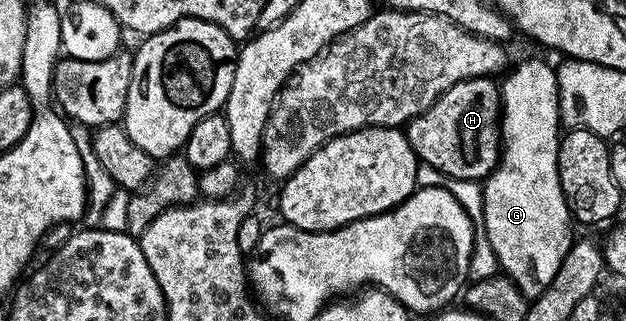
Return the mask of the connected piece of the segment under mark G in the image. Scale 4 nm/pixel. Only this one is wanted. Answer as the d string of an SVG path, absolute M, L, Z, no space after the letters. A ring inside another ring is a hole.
M525 60L525 61L523 61L523 62L522 62L522 64L517 64L517 65L515 65L515 66L514 66L514 68L513 68L513 69L512 69L512 68L513 68L513 65L512 65L512 67L510 67L510 68L509 68L509 69L508 69L508 72L507 72L507 75L506 75L506 76L505 76L505 77L504 77L504 79L505 79L505 78L506 78L506 80L505 80L505 81L504 81L504 80L503 80L503 79L502 79L502 80L501 80L501 81L500 81L500 84L499 84L499 87L500 87L500 90L501 90L501 146L502 146L502 150L501 150L501 158L500 158L500 161L499 161L499 163L498 163L498 165L497 165L497 168L496 168L496 169L495 169L495 171L494 171L494 172L492 172L492 174L491 174L491 175L489 175L489 177L488 177L488 178L487 178L487 179L486 179L486 180L485 180L485 181L484 181L484 184L483 184L483 191L484 191L484 193L485 193L485 214L484 214L484 217L483 217L483 225L484 225L484 224L485 224L485 228L483 228L483 235L484 235L484 236L485 236L485 237L487 237L487 239L488 239L488 240L489 240L489 241L490 241L490 242L491 242L491 250L495 250L495 254L496 254L496 255L497 255L497 263L498 263L498 265L499 265L499 268L500 268L500 271L501 271L501 272L502 272L502 273L504 273L504 275L506 275L506 276L509 276L509 277L511 277L511 279L513 279L513 281L514 281L514 282L516 282L516 284L517 284L517 285L518 285L518 286L519 286L519 287L520 287L520 288L521 288L521 289L522 289L522 290L523 290L523 294L524 294L524 295L525 295L525 296L527 296L527 297L530 297L530 298L532 298L532 297L535 297L535 296L538 296L538 295L539 295L539 294L543 294L543 290L547 290L547 286L551 286L551 278L555 278L555 274L559 274L559 266L560 266L560 265L561 265L561 263L562 263L562 262L563 262L563 258L564 258L564 257L565 257L565 256L566 256L566 255L567 255L567 253L568 253L568 252L569 252L569 246L570 246L570 243L571 243L571 237L569 237L569 224L570 224L570 225L571 225L571 213L570 213L570 211L569 211L569 207L568 207L568 206L567 206L567 202L566 202L566 201L565 201L565 195L564 195L564 194L563 194L563 190L562 190L562 189L561 189L561 183L560 183L560 182L559 182L559 170L558 170L558 169L557 169L557 155L558 155L558 154L559 154L559 146L560 146L560 145L561 145L561 138L562 138L562 132L563 132L563 125L562 125L562 122L561 122L561 113L560 113L560 112L558 112L558 111L556 111L556 109L557 109L557 107L558 107L558 106L559 106L559 98L558 98L558 97L557 97L557 96L556 96L556 95L555 95L555 94L553 94L553 93L556 93L556 91L557 91L557 70L556 70L556 67L554 67L554 65L553 65L553 64L552 64L552 63L551 63L551 64L550 64L550 65L549 65L549 64L548 64L548 62L547 62L547 61L545 61L545 60ZM517 92L521 92L521 100L513 100L513 99L515 99L515 98L516 98L516 96L517 96ZM537 92L549 92L549 94L553 94L553 95L550 95L550 96L549 96L549 108L550 108L550 109L553 109L553 111L550 111L550 112L551 112L551 114L550 114L550 116L549 116L549 124L541 124L541 123L543 123L543 122L544 122L544 120L545 120L545 100L544 100L544 98L543 98L543 97L541 97L541 96L540 96L540 94L539 94L539 93L537 93Z

